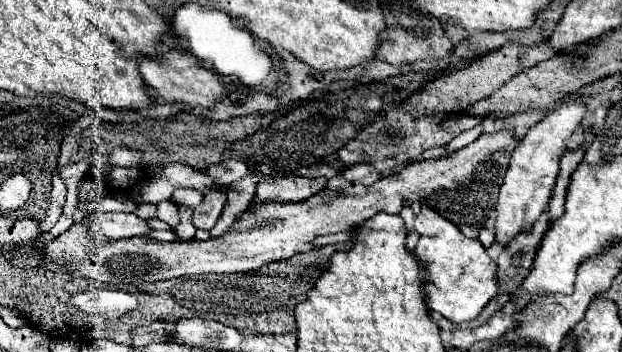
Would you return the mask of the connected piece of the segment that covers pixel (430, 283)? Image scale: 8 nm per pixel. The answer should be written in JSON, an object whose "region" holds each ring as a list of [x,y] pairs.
{"region":[[[422,206],[422,212],[416,216],[416,232],[420,234],[416,256],[428,272],[424,278],[426,306],[440,312],[454,324],[476,320],[486,304],[500,292],[496,280],[498,264],[486,254],[478,240],[462,236],[454,224],[434,212],[430,206]]]}

